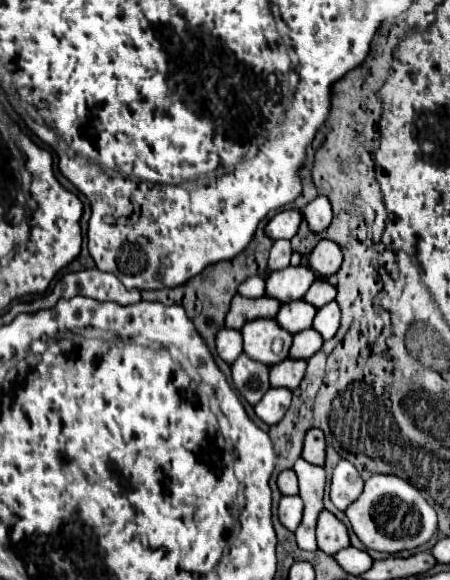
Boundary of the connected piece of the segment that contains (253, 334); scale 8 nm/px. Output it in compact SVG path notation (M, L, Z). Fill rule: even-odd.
M263 318L257 322L247 322L241 328L241 336L243 336L243 352L251 360L267 364L267 366L273 366L273 364L285 360L289 354L291 340L293 340L293 336L287 330L283 330L281 326L277 326L275 320L263 320ZM277 338L283 342L283 348L279 354L273 352L273 348L271 348Z

